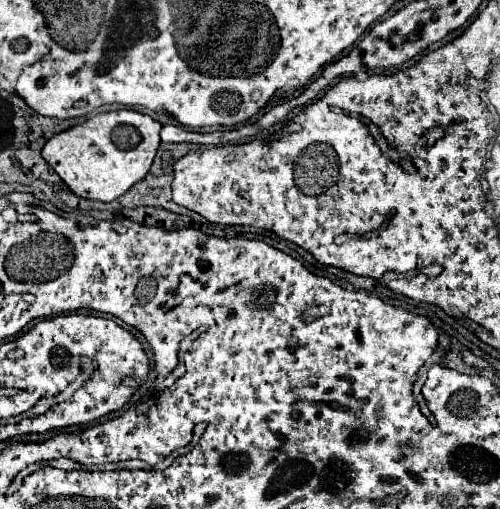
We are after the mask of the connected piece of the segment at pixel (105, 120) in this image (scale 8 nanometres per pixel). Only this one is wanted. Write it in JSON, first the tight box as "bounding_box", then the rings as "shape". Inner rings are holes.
{"bounding_box":[41,109,161,201],"shape":[[[133,109],[97,113],[95,117],[51,137],[41,155],[77,197],[115,201],[147,177],[161,145],[161,127],[159,121]]]}

